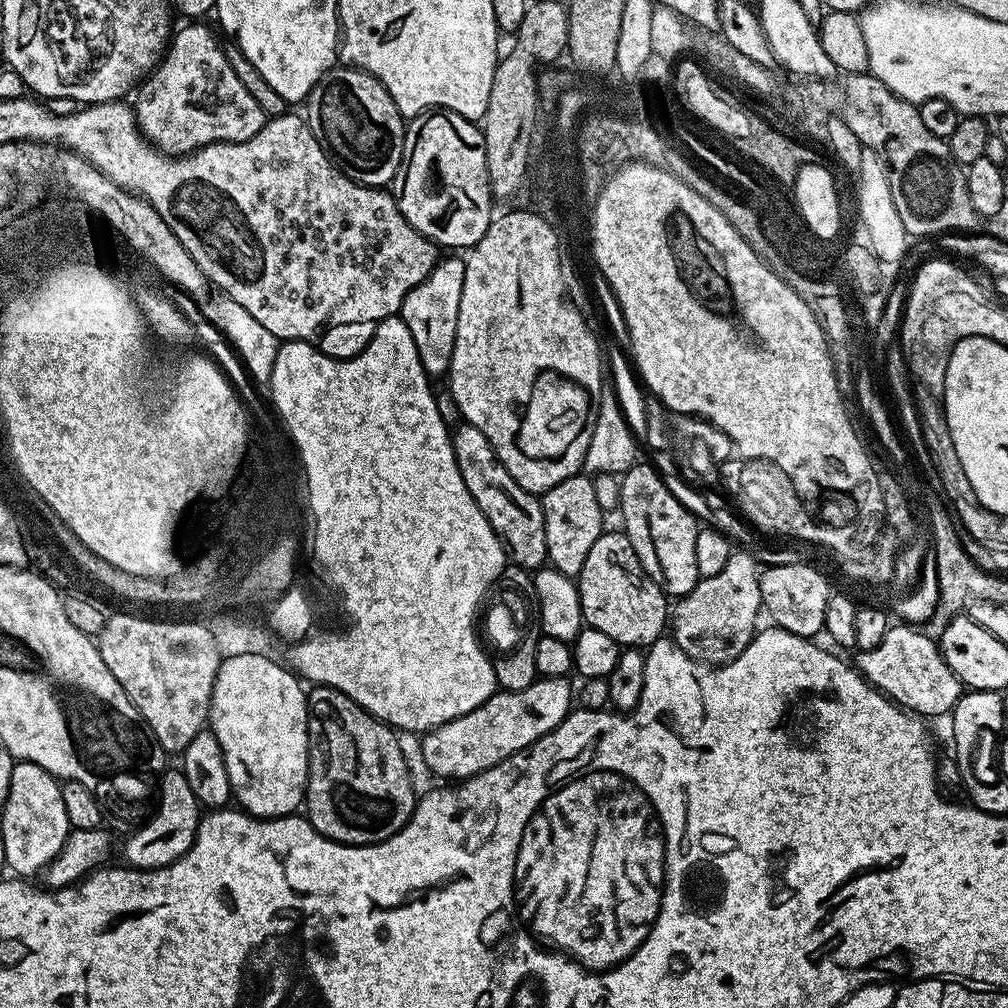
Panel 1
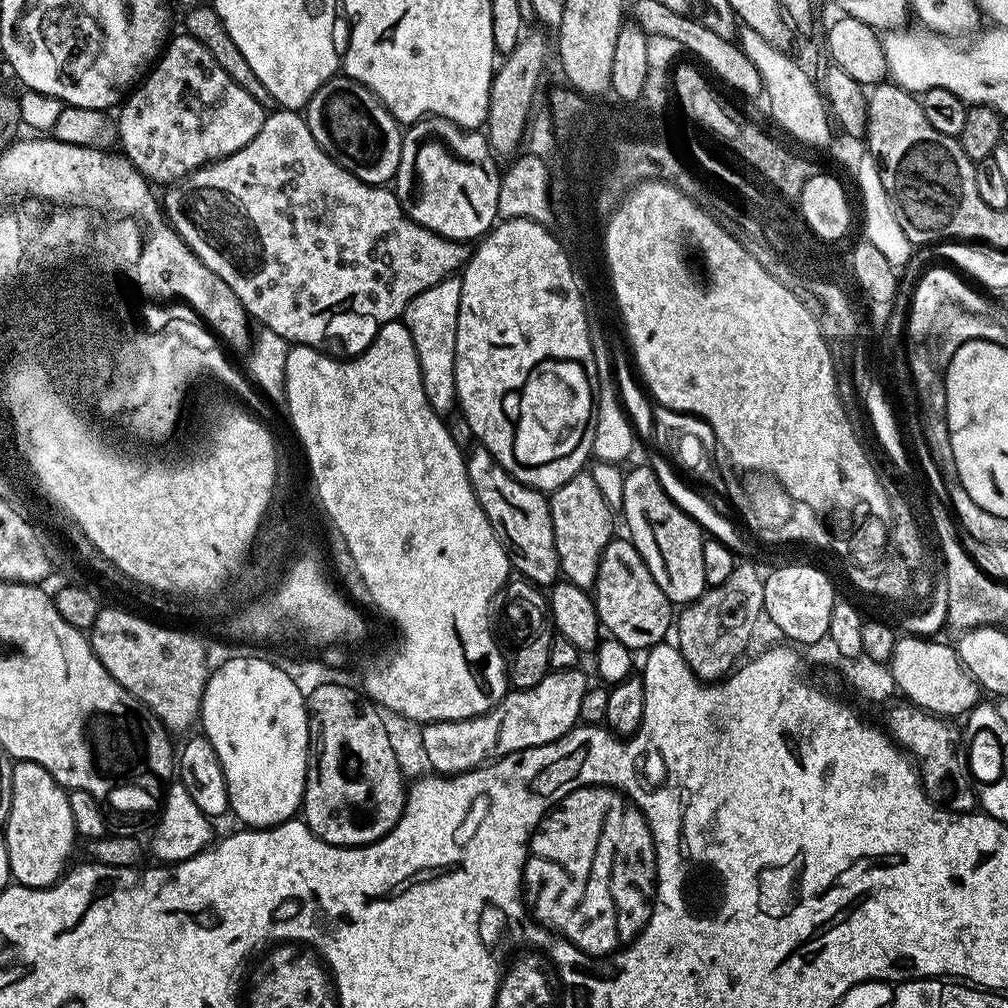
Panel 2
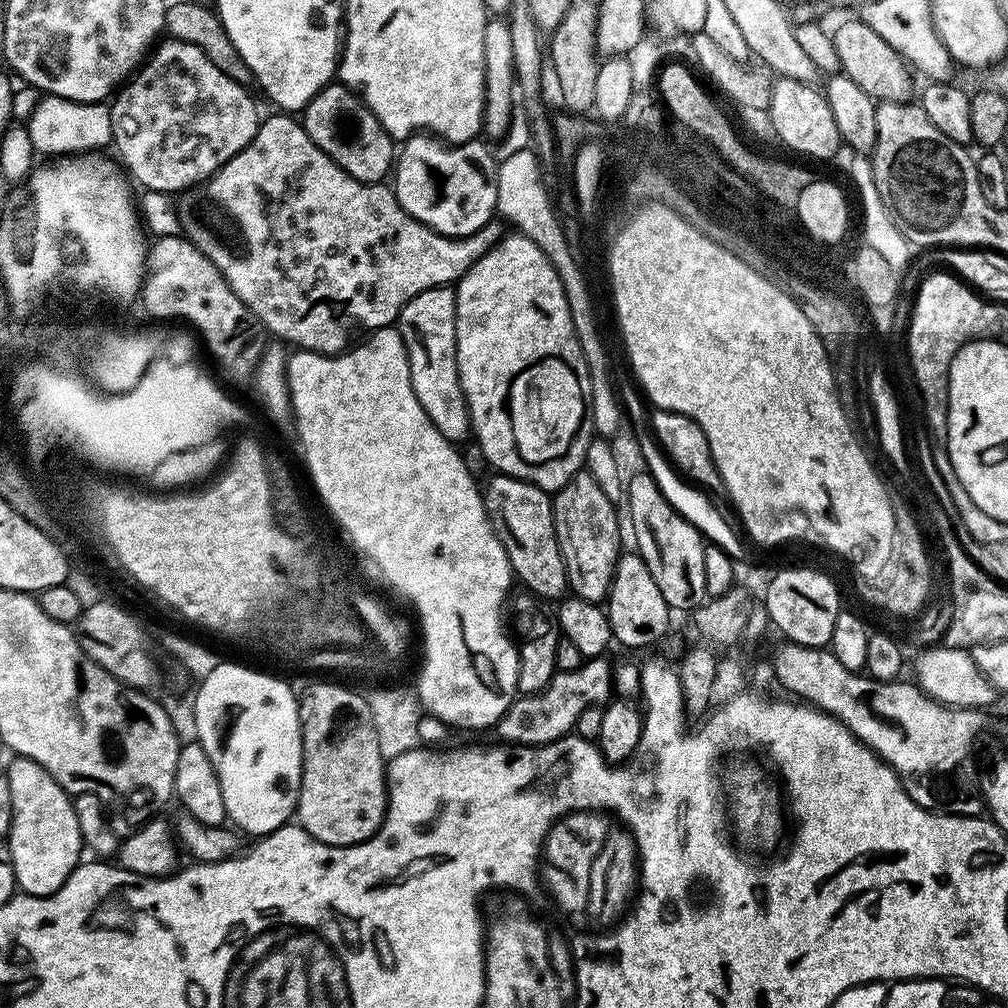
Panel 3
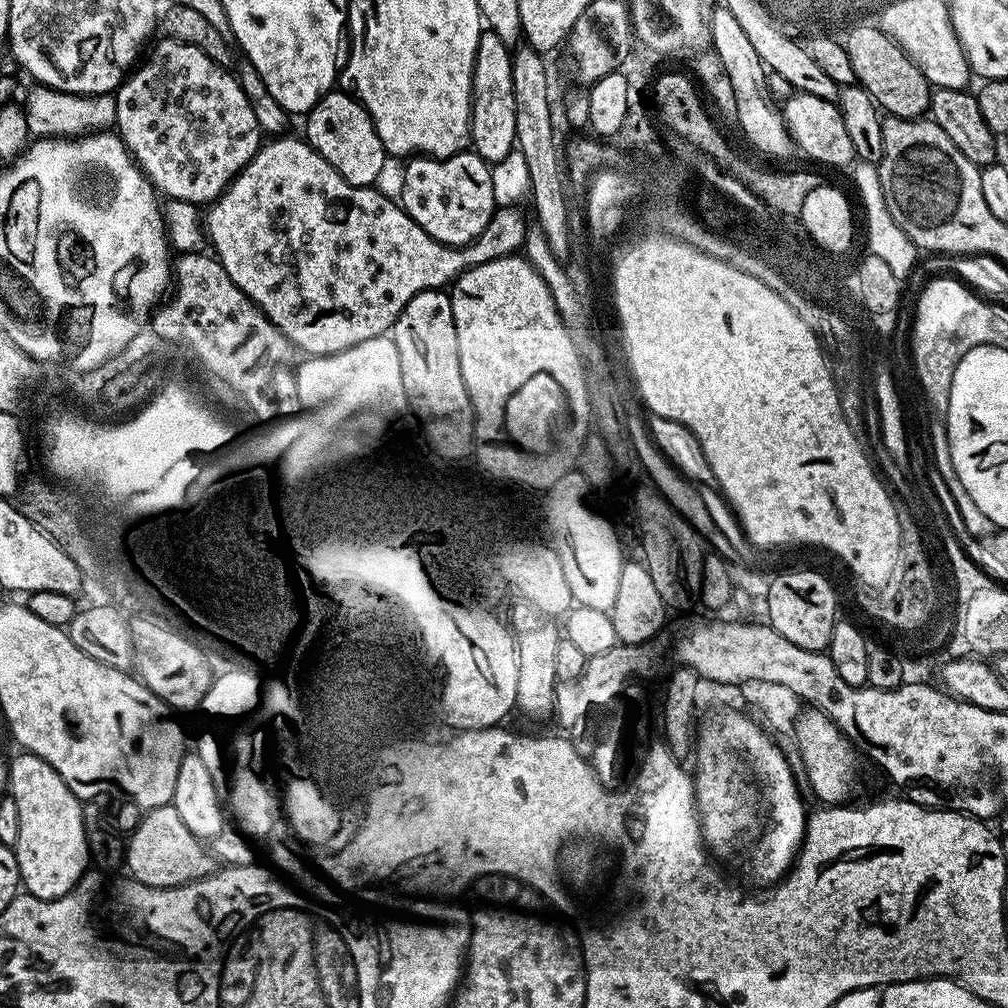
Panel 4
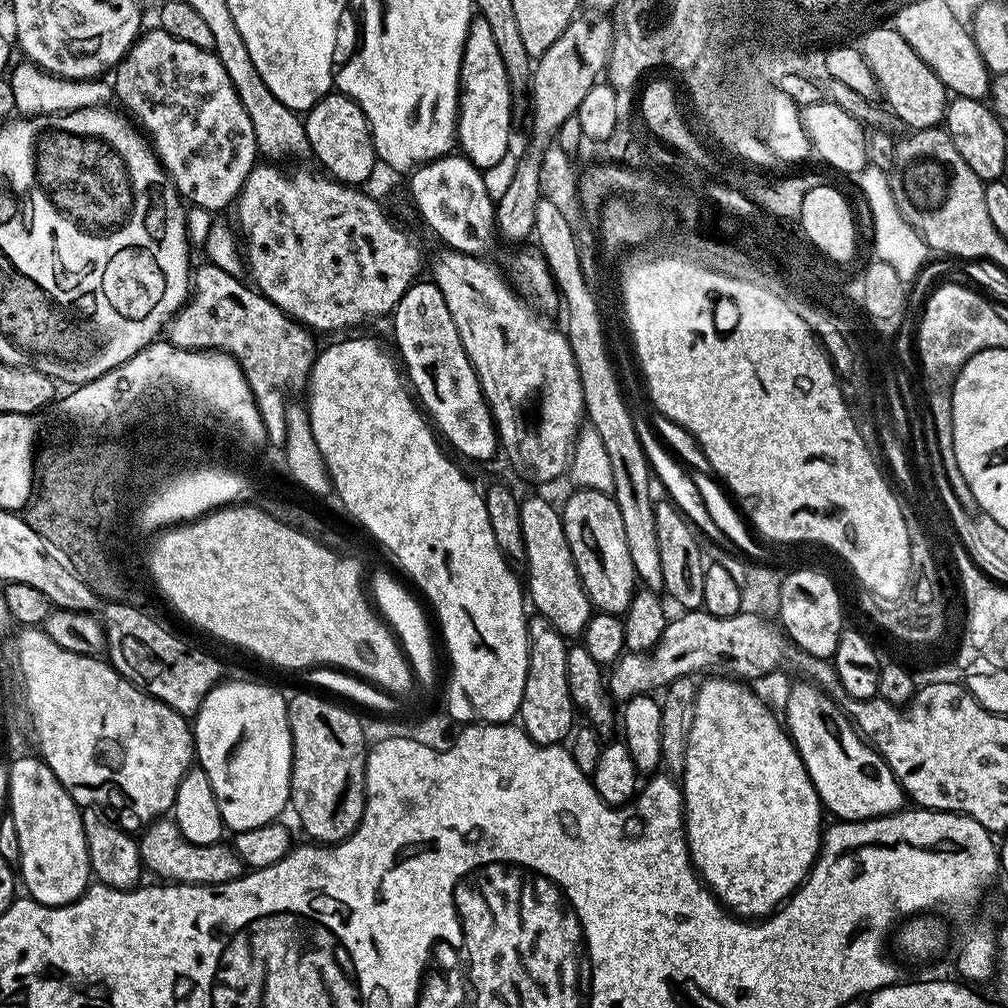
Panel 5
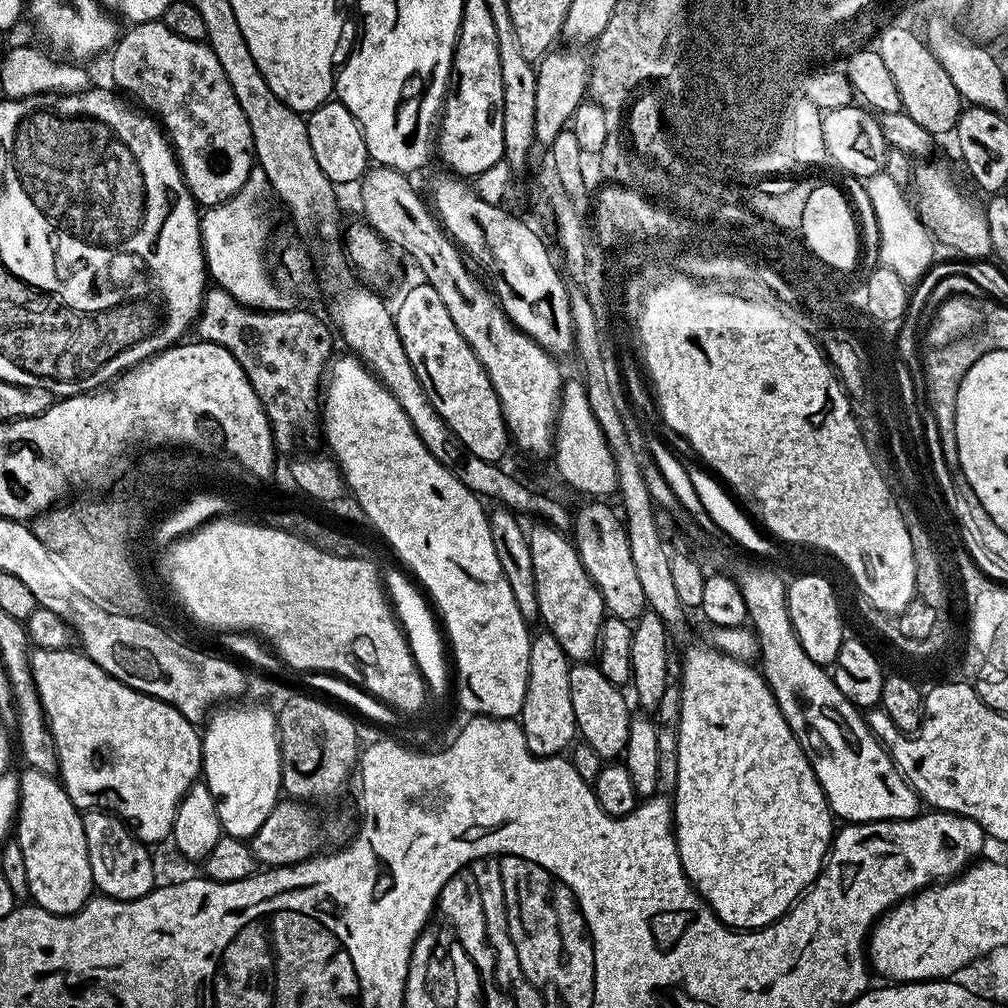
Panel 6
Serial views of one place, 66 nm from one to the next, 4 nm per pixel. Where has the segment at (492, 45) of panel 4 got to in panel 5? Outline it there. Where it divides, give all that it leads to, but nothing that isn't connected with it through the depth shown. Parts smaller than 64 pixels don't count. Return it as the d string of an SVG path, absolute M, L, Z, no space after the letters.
M481 19L475 21L474 27L466 34L464 53L460 63L460 107L456 113L456 138L459 151L478 169L489 168L510 151L508 144L512 140L512 99L514 93L506 78L506 66L502 62L502 54L498 54L498 45L494 42L494 34Z

